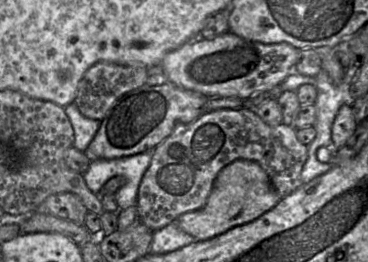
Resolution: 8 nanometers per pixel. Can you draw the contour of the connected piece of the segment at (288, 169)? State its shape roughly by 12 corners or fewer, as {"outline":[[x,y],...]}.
{"outline":[[246,107],[207,111],[152,149],[137,193],[156,231],[202,208],[219,172],[260,164],[279,196],[308,146]]}

